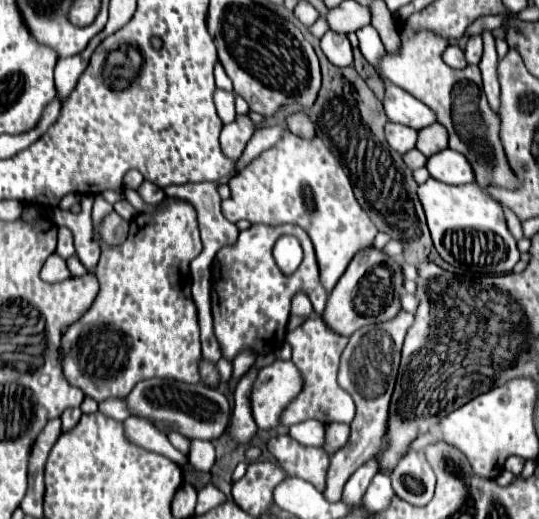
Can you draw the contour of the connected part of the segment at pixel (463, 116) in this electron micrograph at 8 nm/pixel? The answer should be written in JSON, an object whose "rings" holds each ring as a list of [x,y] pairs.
{"rings":[[[402,29],[400,39],[402,39],[400,53],[384,55],[384,59],[380,63],[382,75],[386,79],[390,79],[394,85],[406,89],[410,95],[414,95],[418,101],[422,101],[424,105],[428,105],[436,113],[436,121],[442,123],[448,131],[448,147],[462,153],[472,163],[474,177],[476,177],[476,183],[480,187],[482,187],[482,181],[484,181],[484,187],[498,185],[498,187],[504,187],[504,189],[518,189],[520,183],[518,183],[514,171],[510,171],[510,167],[508,167],[508,159],[506,159],[506,153],[504,153],[504,147],[502,147],[502,141],[500,141],[500,117],[490,109],[490,105],[486,101],[478,65],[468,65],[460,71],[448,67],[440,57],[442,51],[448,47],[448,41],[442,41],[442,37],[430,35],[428,31],[412,33],[408,29]]]}

